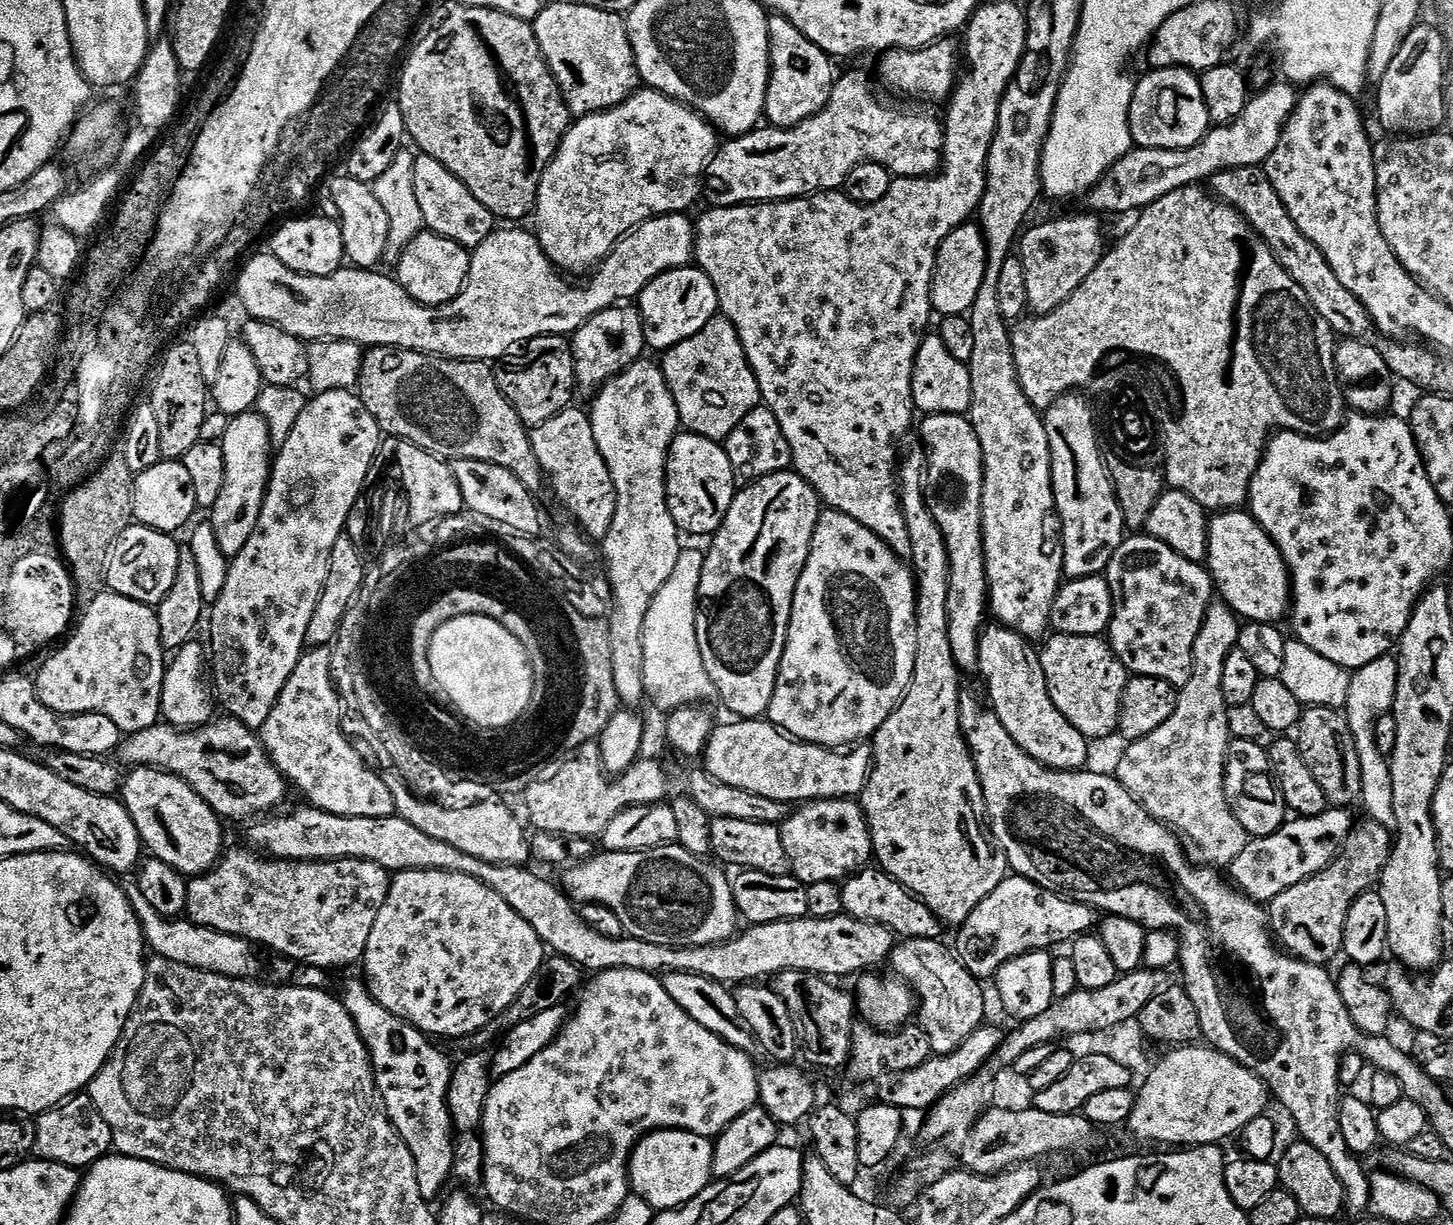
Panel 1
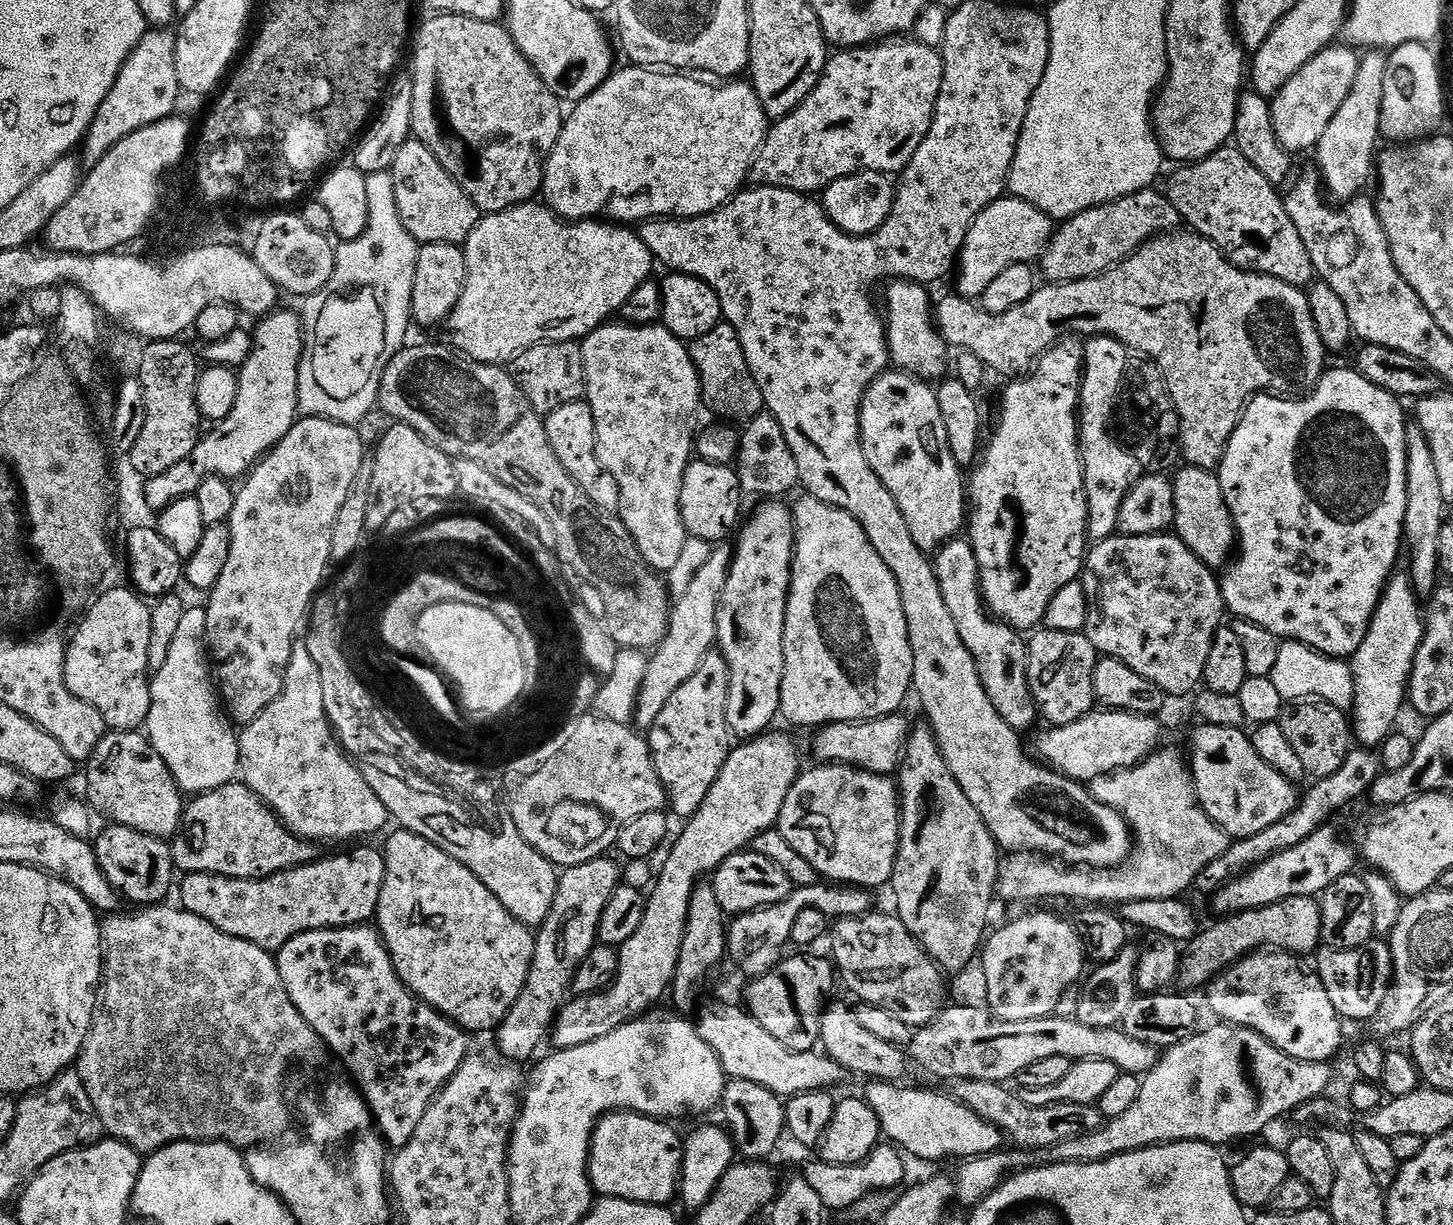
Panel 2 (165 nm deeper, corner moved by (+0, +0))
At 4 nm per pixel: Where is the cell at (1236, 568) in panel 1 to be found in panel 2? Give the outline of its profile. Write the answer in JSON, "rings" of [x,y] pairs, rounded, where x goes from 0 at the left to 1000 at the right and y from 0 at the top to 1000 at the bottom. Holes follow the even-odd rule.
{"rings":[[[815,380],[809,386],[807,399],[809,417],[809,437],[812,438],[813,442],[830,463],[835,465],[842,464],[849,456],[852,442],[848,420],[844,413],[844,407],[841,403],[839,388],[830,382]]]}

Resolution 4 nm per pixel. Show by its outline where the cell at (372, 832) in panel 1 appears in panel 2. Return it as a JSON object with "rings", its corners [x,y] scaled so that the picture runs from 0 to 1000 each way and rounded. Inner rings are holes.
{"rings":[[[167,637],[136,649],[127,659],[124,678],[118,686],[118,702],[127,713],[146,713],[162,718],[180,718],[221,701],[218,687],[204,682]]]}

